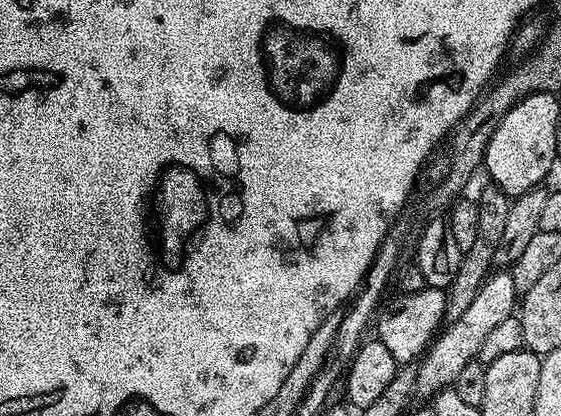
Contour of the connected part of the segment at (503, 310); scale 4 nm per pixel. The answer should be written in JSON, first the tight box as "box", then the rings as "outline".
{"box":[416,270,518,398],"outline":[[[497,270],[490,274],[485,279],[485,284],[479,290],[479,294],[475,294],[471,306],[467,306],[467,311],[460,318],[448,321],[444,325],[443,331],[437,334],[433,343],[429,345],[429,351],[421,358],[416,367],[416,395],[432,398],[442,388],[452,386],[455,378],[459,378],[459,373],[463,371],[463,366],[467,366],[467,362],[480,357],[481,347],[483,341],[487,339],[487,333],[498,322],[503,322],[503,318],[514,315],[518,304],[517,281],[514,280],[512,271]]]}

